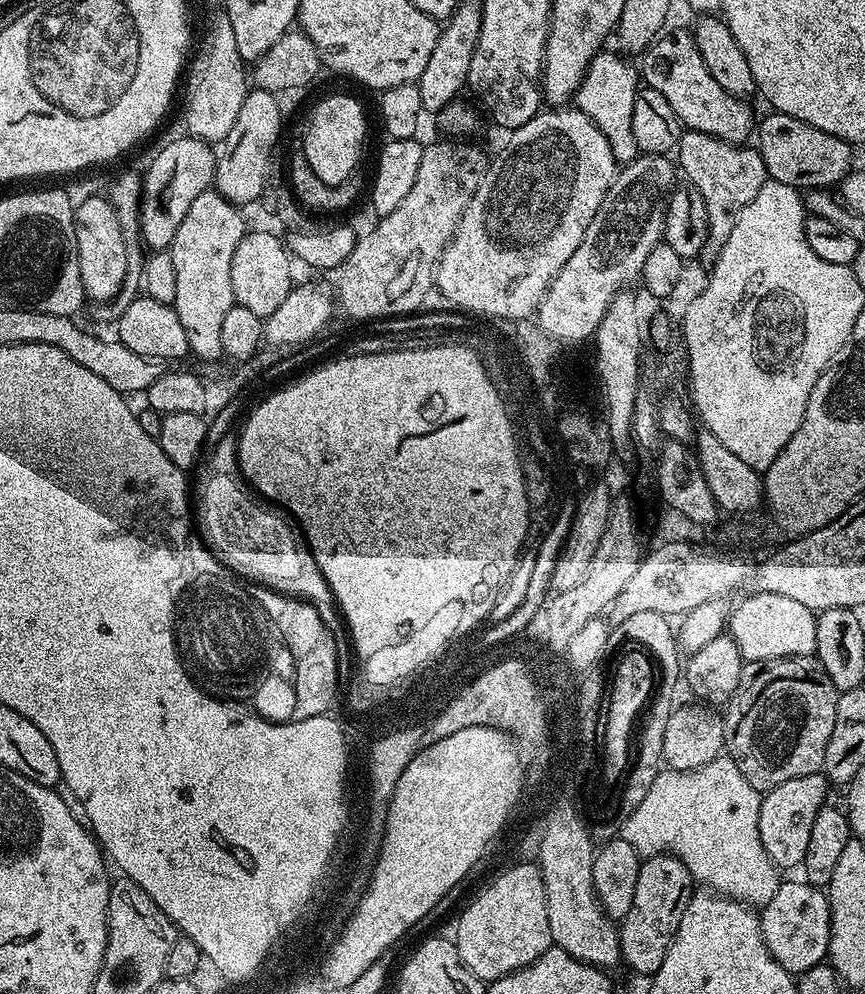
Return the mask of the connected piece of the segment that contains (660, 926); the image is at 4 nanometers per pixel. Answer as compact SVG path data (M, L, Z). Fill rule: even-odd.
M661 854L647 857L638 870L638 887L634 890L630 914L626 914L618 924L623 963L641 972L644 978L651 977L658 966L662 966L662 958L666 958L666 950L670 950L678 922L682 922L682 914L693 895L694 881L690 870L677 856Z

